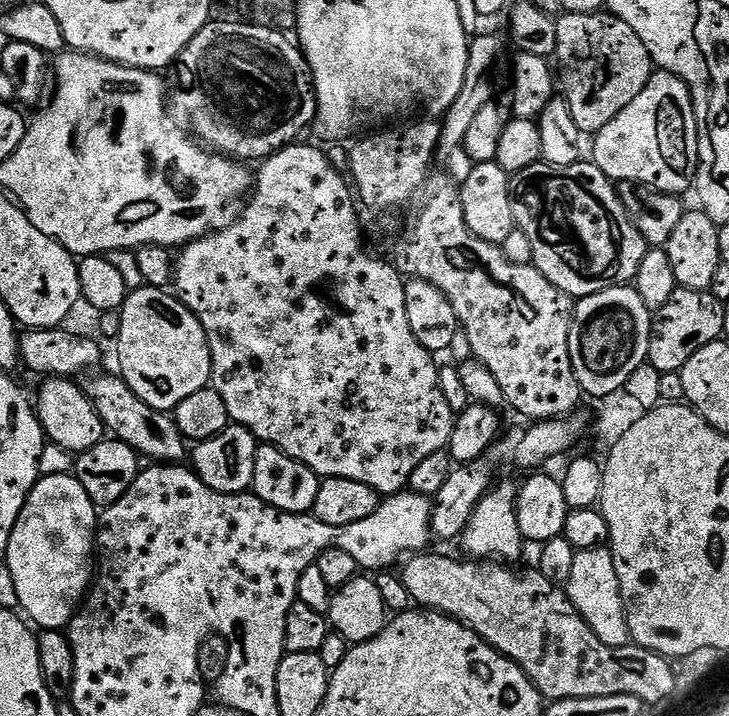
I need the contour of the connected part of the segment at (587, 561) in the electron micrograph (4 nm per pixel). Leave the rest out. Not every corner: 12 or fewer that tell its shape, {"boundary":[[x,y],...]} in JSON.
{"boundary":[[609,547],[577,552],[564,589],[606,646],[631,641]]}

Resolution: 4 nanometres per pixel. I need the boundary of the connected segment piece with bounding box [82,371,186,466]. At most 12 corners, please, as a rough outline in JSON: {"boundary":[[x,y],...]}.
{"boundary":[[119,374],[82,387],[115,439],[168,466],[186,441],[169,413],[146,406]]}

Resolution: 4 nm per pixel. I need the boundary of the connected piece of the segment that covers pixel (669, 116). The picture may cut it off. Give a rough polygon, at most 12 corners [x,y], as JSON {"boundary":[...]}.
{"boundary":[[653,71],[600,132],[591,163],[613,182],[693,187],[692,91]]}

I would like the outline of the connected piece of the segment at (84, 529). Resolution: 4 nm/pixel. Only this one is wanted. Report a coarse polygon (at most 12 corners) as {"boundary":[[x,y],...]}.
{"boundary":[[44,474],[10,534],[19,611],[64,630],[94,579],[98,505]]}

